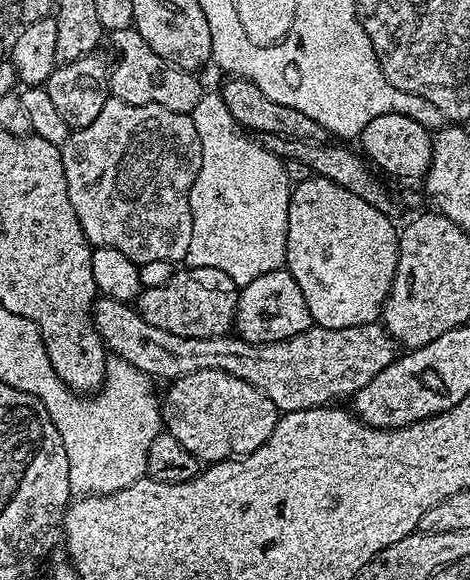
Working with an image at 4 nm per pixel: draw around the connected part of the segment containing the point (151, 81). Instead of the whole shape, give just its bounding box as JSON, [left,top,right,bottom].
[108,26,204,113]

